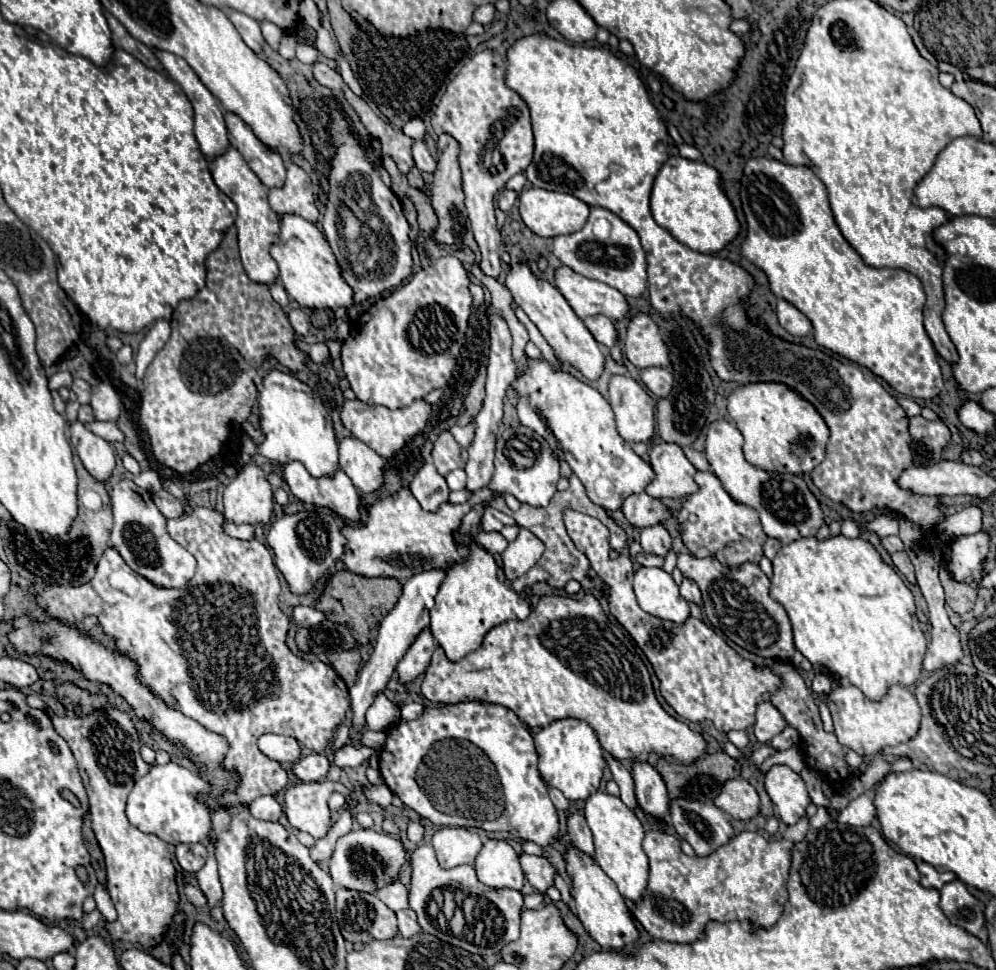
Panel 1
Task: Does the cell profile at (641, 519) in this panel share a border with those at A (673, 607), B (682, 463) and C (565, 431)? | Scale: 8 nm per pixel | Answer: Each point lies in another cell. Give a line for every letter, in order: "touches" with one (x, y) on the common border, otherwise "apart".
A: apart
B: touches (653, 496)
C: touches (627, 496)

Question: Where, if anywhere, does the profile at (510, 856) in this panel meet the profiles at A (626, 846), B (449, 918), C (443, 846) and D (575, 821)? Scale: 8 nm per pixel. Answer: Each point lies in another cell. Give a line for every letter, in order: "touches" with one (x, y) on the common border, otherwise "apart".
A: apart
B: touches (494, 886)
C: touches (477, 854)
D: apart

